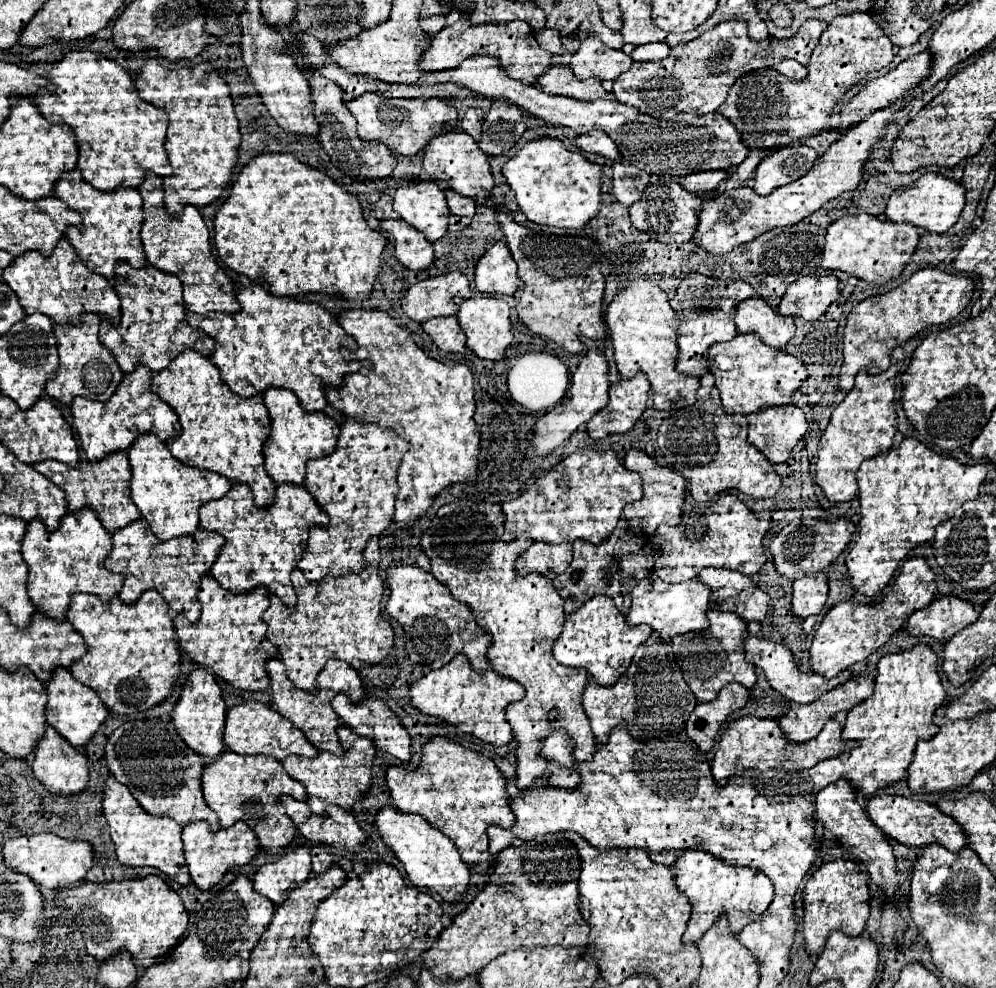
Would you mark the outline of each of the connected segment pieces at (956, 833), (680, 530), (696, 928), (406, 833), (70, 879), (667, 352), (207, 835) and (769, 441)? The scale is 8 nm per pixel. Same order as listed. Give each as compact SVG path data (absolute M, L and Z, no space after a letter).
M876 796L868 800L868 816L872 822L884 830L886 836L894 838L896 842L904 846L916 846L924 848L924 844L940 844L952 852L960 852L968 846L966 834L962 832L960 824L956 820L950 820L948 814L940 812L936 806L928 802L920 802L914 798L902 798L902 796Z
M722 494L714 504L710 516L684 514L678 526L662 524L652 536L652 556L654 556L654 574L664 582L684 582L700 574L702 568L730 568L746 576L754 576L766 564L766 554L762 538L768 532L770 524L758 520L734 494Z
M700 850L682 852L682 856L674 864L674 882L676 888L692 904L688 930L682 936L684 944L696 944L706 934L706 930L714 924L714 920L722 914L728 916L730 932L738 934L746 924L758 920L766 912L774 896L772 882L760 870L728 868L724 862L718 862L714 856L708 856L708 852L700 852Z
M386 806L376 814L376 826L382 834L382 840L394 850L398 860L404 864L406 874L414 886L436 890L444 898L444 902L458 904L458 896L464 894L470 886L470 870L462 862L456 846L448 836L432 828L422 816L404 814L392 806Z
M50 832L6 840L2 854L4 854L4 864L8 868L30 876L30 880L42 888L54 888L54 890L80 884L84 880L86 872L94 866L92 846L88 842L64 840Z
M646 278L630 282L626 292L616 294L616 298L608 304L606 324L614 342L614 356L620 376L632 378L638 372L644 372L652 384L656 410L680 410L692 406L698 400L696 392L700 388L700 378L682 376L676 372L678 316L672 310L664 290Z
M192 822L192 824L184 826L182 840L184 840L184 856L186 856L186 864L190 868L192 882L200 890L210 890L224 878L226 872L230 872L236 866L250 864L252 858L258 854L256 834L244 822L236 822L232 828L220 830L216 834L210 832L208 824Z
M770 406L748 416L748 442L756 446L772 464L786 462L796 442L806 434L804 412L794 406Z

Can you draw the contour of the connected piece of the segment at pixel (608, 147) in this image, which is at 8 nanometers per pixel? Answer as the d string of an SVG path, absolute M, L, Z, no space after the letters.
M600 130L588 132L588 134L580 134L574 144L582 150L582 152L594 152L598 156L610 158L610 160L620 160L620 152L616 148L616 144Z

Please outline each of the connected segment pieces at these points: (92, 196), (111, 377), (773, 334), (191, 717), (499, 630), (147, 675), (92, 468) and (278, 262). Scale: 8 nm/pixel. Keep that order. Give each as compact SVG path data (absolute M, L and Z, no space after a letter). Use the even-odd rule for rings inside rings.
M80 170L64 172L64 178L58 180L54 188L54 196L68 204L68 208L78 210L82 214L84 228L68 228L68 242L76 248L78 258L88 266L88 270L104 276L106 280L114 280L114 266L118 262L128 262L132 268L148 266L146 254L140 240L140 228L144 222L142 214L142 198L136 188L118 188L116 192L100 192L84 182Z
M90 314L84 318L82 326L76 326L76 328L70 328L68 324L54 326L54 332L58 338L60 368L58 368L56 376L46 386L48 396L70 406L76 396L106 402L116 392L124 374L120 372L120 366L116 364L116 360L112 360L112 354L108 352L108 348L104 348L104 344L100 344L98 328L100 328L100 318L90 316Z
M748 298L736 304L734 322L738 332L754 332L764 344L772 348L784 348L794 336L794 318L778 314L766 300Z
M194 670L182 688L182 696L172 712L172 722L180 738L196 752L208 758L220 756L226 750L224 746L224 718L226 718L226 704L222 700L222 690L216 684L212 672L208 670Z
M458 500L446 504L432 518L428 532L420 540L420 548L432 562L434 578L442 582L458 602L468 604L478 626L492 636L492 646L488 648L488 660L492 670L500 676L508 676L520 682L526 688L524 700L506 708L506 720L514 730L514 738L518 740L518 790L530 788L538 778L544 778L546 784L552 788L574 790L580 786L580 772L576 768L564 768L556 762L544 760L540 756L540 750L548 734L554 728L562 728L574 740L576 760L592 760L596 740L590 730L586 712L582 708L582 692L588 684L588 672L562 666L552 656L552 646L558 640L566 622L566 614L562 610L564 600L560 598L560 594L556 594L552 580L544 576L532 580L530 576L518 576L514 572L516 558L532 542L504 542L502 532L498 528L498 518L502 520L504 516L500 516L500 512L496 510L496 504L472 500ZM496 586L504 586L500 588L504 592L498 594ZM510 586L516 586L516 590L510 592ZM554 618L556 626L552 624ZM552 708L558 710L554 722L550 722Z
M156 590L144 592L134 606L126 606L118 598L114 598L112 602L102 602L98 596L92 594L74 594L72 606L68 610L68 622L76 628L76 632L86 640L88 646L86 656L76 660L70 672L78 682L92 688L100 696L100 700L108 706L108 710L112 710L114 714L136 714L162 704L172 694L182 674L180 650L178 642L174 640L174 624L170 608Z
M114 452L112 456L108 456L108 458L100 460L100 462L80 462L76 468L70 468L70 470L66 468L66 478L64 478L64 464L54 462L54 460L34 464L32 468L36 468L50 482L54 482L60 490L64 490L70 512L78 512L78 510L82 510L86 506L92 508L98 514L102 526L110 534L140 518L140 512L138 512L136 504L132 504L132 498L130 498L132 470L130 470L126 452Z
M260 154L256 158L250 160L250 164L238 174L236 182L232 184L230 188L230 196L228 200L220 206L218 214L216 214L216 220L214 220L214 244L216 244L216 250L220 254L220 258L224 260L224 264L228 268L232 268L234 272L238 274L244 274L248 276L252 282L256 284L266 284L268 292L272 292L274 296L302 296L302 294L328 294L328 296L342 296L346 300L366 300L370 298L370 292L374 290L374 280L380 276L380 262L382 262L382 252L388 244L388 238L376 230L372 230L364 216L362 216L362 208L360 208L360 202L354 194L342 190L332 178L328 178L324 172L320 170L314 170L302 162L298 162L292 154Z

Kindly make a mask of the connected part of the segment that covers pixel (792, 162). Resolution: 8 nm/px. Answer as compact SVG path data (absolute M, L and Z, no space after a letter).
M800 144L800 146L786 146L776 152L770 152L754 172L754 190L760 196L770 194L772 190L790 184L802 178L812 164L816 162L816 150Z

